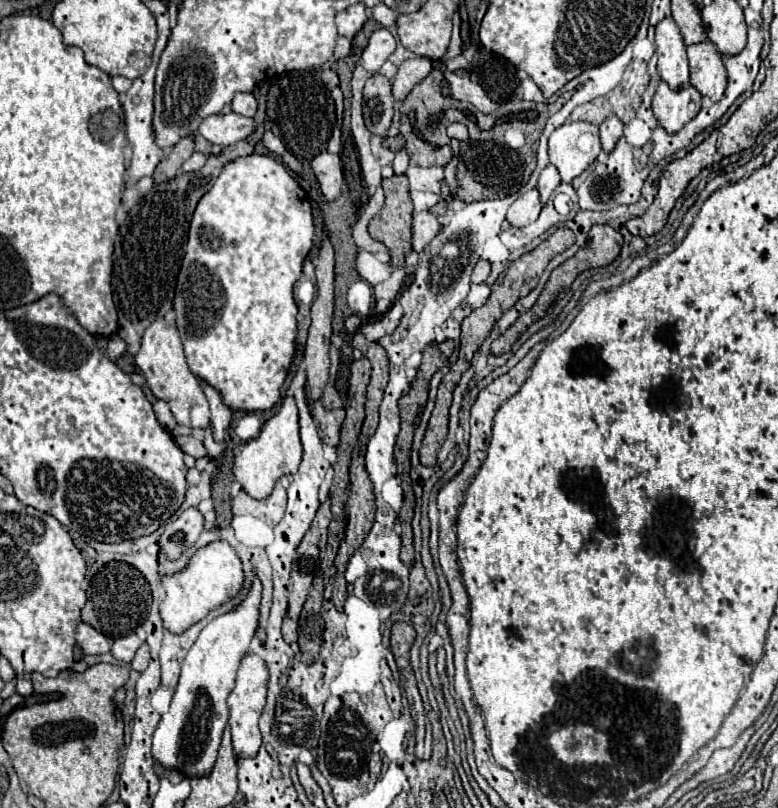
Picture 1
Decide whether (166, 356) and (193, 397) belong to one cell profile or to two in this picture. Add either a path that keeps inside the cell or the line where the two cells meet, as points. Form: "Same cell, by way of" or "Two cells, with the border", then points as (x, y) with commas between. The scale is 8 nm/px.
Same cell, by way of (174, 377)

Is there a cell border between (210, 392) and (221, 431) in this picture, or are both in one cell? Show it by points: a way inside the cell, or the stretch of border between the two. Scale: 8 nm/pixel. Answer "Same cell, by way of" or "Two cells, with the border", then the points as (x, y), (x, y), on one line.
Same cell, by way of (216, 412)

